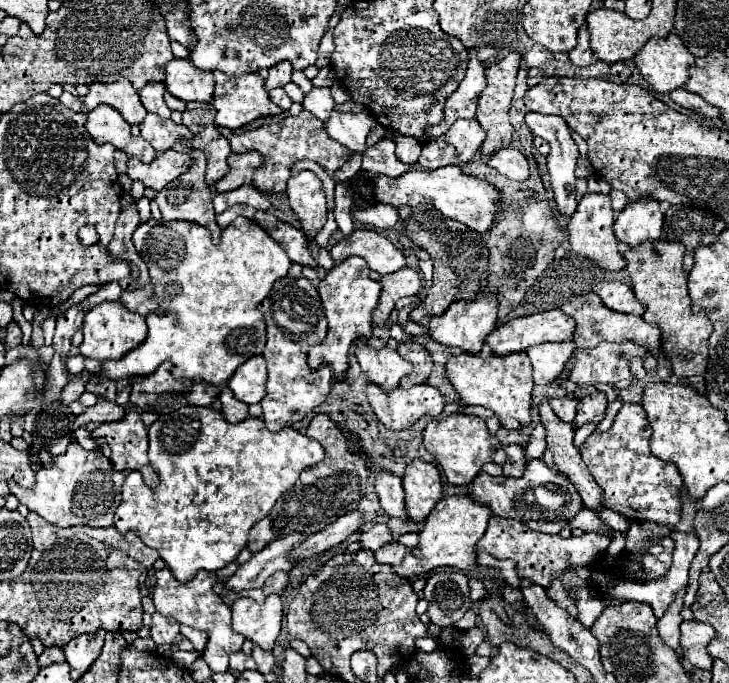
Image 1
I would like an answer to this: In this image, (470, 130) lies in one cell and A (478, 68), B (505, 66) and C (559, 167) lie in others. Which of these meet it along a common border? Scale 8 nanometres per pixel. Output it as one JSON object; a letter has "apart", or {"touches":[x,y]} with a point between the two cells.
{"A":{"touches":[451,125]},"B":{"touches":[483,129]},"C":"apart"}

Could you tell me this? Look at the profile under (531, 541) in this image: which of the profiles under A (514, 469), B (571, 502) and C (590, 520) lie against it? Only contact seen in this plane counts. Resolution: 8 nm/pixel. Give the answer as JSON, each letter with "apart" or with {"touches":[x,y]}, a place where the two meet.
{"A":"apart","B":{"touches":[525,524]},"C":{"touches":[599,532]}}

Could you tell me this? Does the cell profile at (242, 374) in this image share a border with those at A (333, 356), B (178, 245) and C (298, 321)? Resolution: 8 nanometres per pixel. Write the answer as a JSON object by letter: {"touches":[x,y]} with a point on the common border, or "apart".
{"A":"apart","B":{"touches":[240,365]},"C":{"touches":[266,377]}}

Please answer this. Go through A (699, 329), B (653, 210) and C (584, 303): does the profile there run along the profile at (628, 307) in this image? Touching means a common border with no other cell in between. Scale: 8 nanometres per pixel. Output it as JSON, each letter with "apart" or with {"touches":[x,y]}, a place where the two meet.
{"A":{"touches":[637,299]},"B":"apart","C":{"touches":[612,309]}}

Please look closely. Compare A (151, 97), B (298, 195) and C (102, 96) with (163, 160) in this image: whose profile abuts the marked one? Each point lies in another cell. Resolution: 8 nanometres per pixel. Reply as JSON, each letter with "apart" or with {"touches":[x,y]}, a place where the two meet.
{"A":"apart","B":"apart","C":"apart"}

